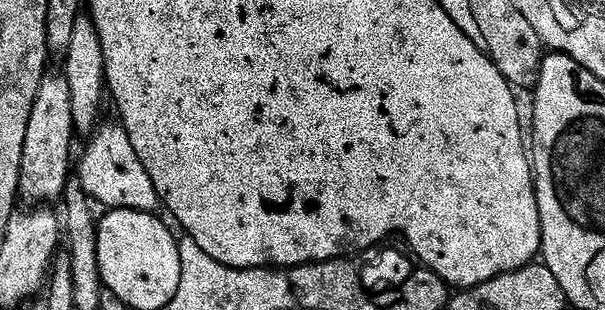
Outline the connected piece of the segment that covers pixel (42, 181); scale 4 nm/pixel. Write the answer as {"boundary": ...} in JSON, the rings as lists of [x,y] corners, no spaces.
{"boundary":[[[63,73],[45,74],[42,85],[38,89],[38,97],[34,97],[34,109],[30,113],[30,126],[26,129],[26,145],[22,145],[22,173],[20,174],[20,194],[26,200],[40,199],[36,201],[59,200],[64,194],[70,172],[74,167],[74,155],[72,159],[72,110],[70,109],[70,85]]]}

